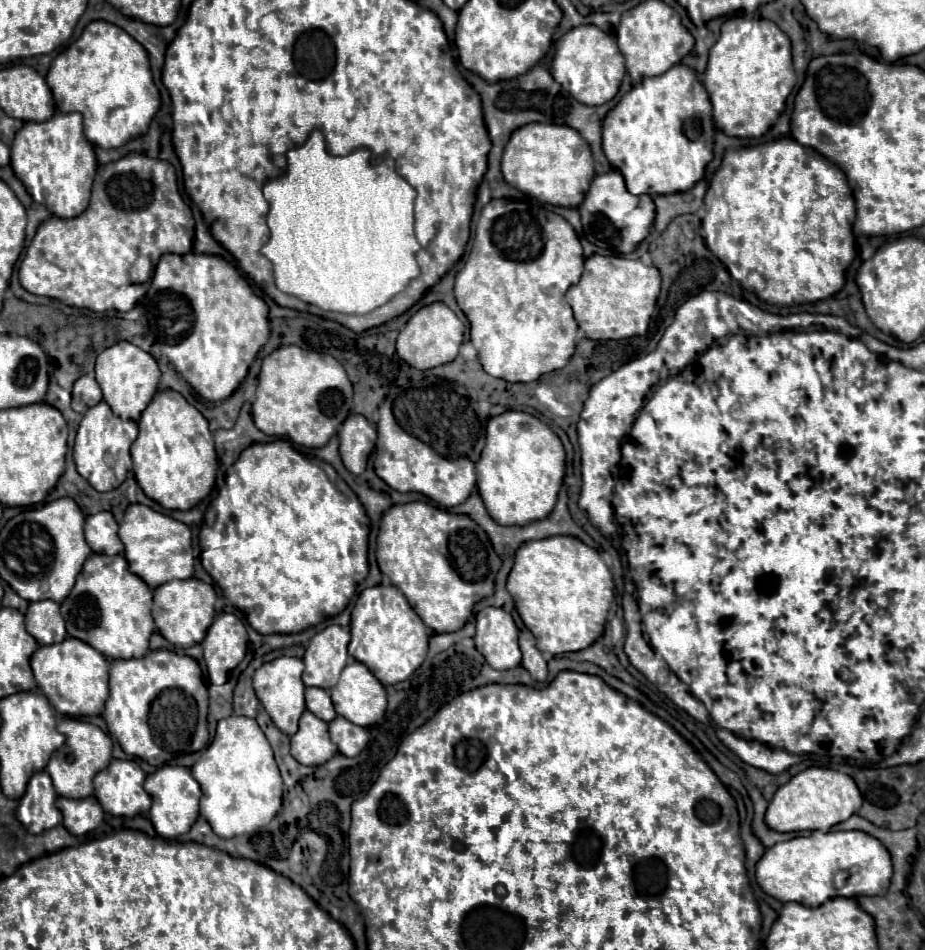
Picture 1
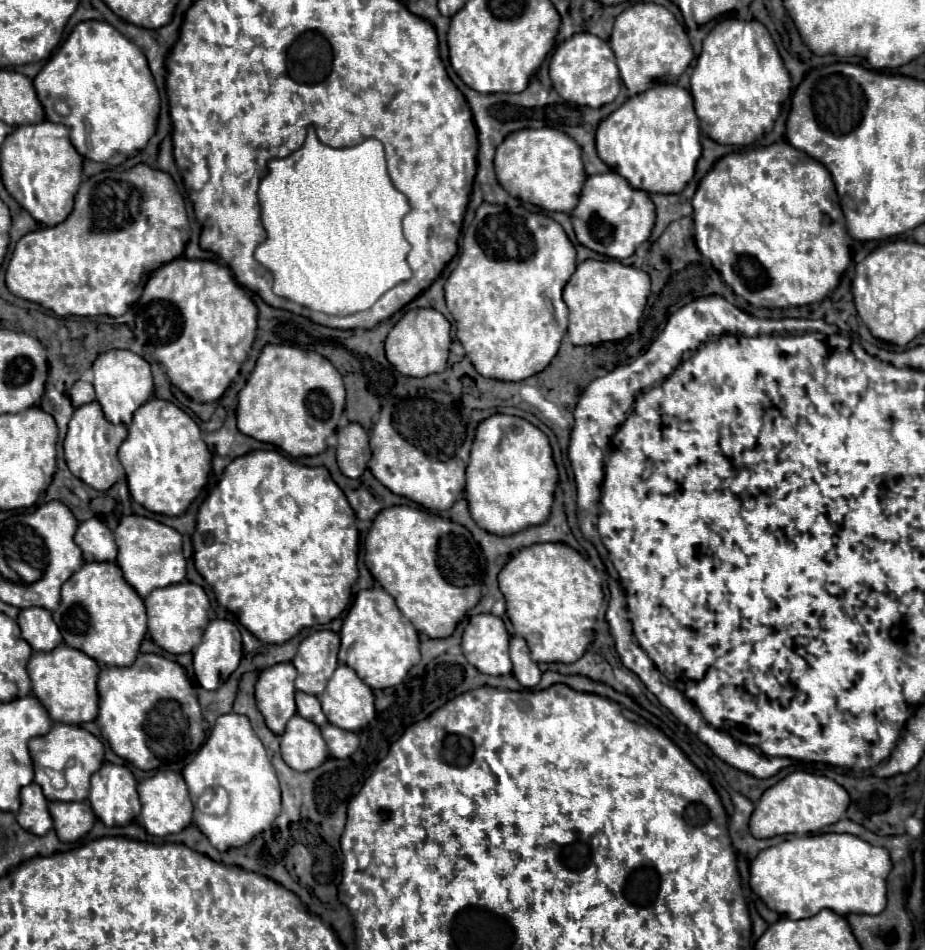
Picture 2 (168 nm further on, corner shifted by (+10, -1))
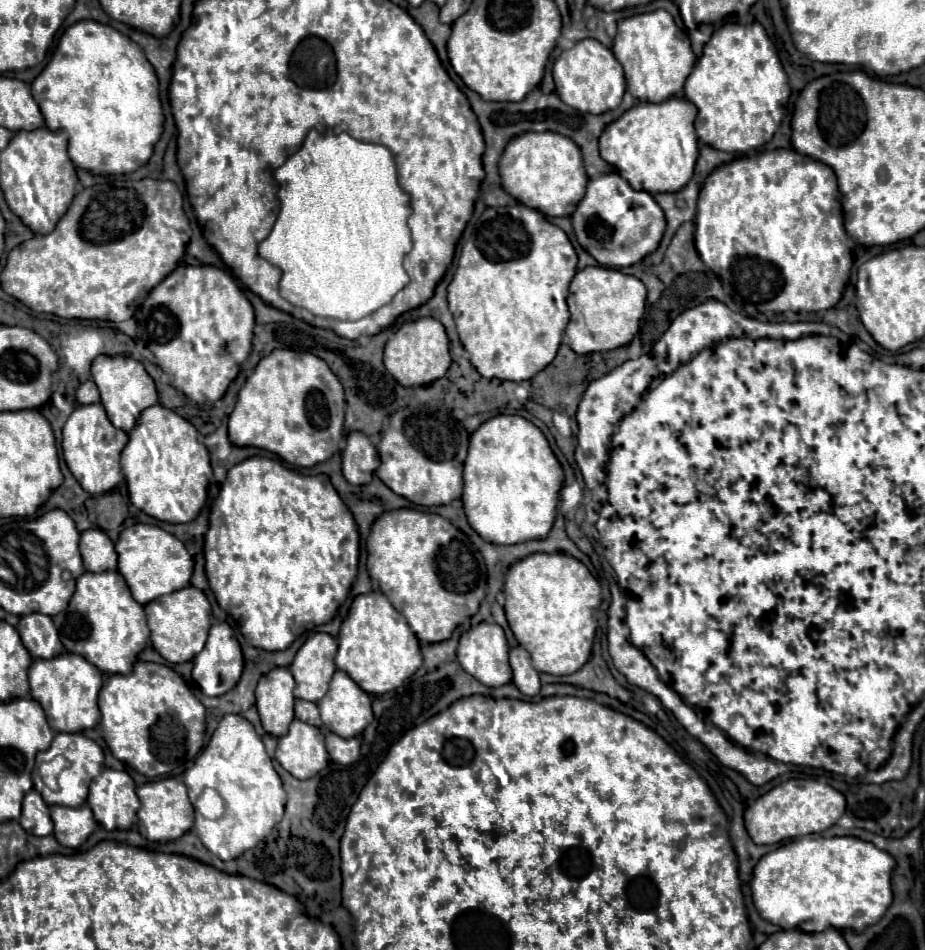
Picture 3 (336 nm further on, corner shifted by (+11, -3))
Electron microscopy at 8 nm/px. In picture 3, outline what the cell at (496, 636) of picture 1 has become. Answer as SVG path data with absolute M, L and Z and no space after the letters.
M480 622L478 626L474 626L470 632L464 632L460 636L460 644L458 644L458 662L460 666L474 676L480 684L496 688L496 686L504 686L512 680L512 668L508 664L508 642L504 636L504 630L498 624L488 624L488 622Z

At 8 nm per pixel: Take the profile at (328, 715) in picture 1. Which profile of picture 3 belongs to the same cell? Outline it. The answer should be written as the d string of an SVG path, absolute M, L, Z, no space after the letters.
M296 700L296 718L306 722L306 724L312 724L312 726L322 726L320 714L318 714L318 706L314 702Z

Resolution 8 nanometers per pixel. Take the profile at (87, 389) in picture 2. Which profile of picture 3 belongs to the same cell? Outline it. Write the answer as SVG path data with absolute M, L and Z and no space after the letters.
M86 380L78 392L76 392L76 400L80 404L94 404L94 402L100 402L100 392L98 392L98 386L94 384L94 380Z

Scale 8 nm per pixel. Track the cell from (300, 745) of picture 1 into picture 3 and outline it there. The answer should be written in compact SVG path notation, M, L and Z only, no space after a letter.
M294 720L284 738L278 740L276 760L298 780L308 780L328 766L328 752L320 728Z

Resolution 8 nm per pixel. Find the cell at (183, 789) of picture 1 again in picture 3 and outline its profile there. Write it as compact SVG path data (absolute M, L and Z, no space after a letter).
M160 778L160 780L152 780L152 782L146 782L142 784L138 790L136 790L138 798L140 798L140 812L138 812L138 818L140 822L144 824L146 828L146 838L150 842L160 842L160 844L166 844L166 842L172 842L172 840L178 840L182 834L190 832L192 824L194 824L194 806L190 804L190 798L188 798L188 792L186 792L186 786L176 780L176 778Z

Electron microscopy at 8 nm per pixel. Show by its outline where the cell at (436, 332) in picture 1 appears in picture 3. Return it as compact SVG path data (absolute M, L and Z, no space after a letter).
M420 318L416 322L406 322L386 344L384 366L396 378L396 382L406 388L424 386L442 378L450 368L448 336L444 332L444 326L434 318Z

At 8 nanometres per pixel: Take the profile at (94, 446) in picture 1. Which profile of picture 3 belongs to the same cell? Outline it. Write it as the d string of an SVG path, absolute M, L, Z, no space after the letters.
M102 404L92 406L78 406L68 422L64 424L64 440L62 440L62 454L64 460L80 482L80 486L90 494L104 494L112 490L122 480L120 468L120 452L126 446L129 436L126 432L118 430L108 420L106 410Z

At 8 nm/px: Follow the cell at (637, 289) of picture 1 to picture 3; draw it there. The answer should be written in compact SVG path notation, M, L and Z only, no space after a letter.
M586 266L584 270L578 270L572 284L570 284L570 296L568 296L568 308L570 308L570 324L566 326L566 338L570 348L576 354L592 354L592 352L606 352L620 346L628 346L636 332L640 330L640 318L646 308L646 286L634 278L626 276L618 270L604 268L604 266Z

